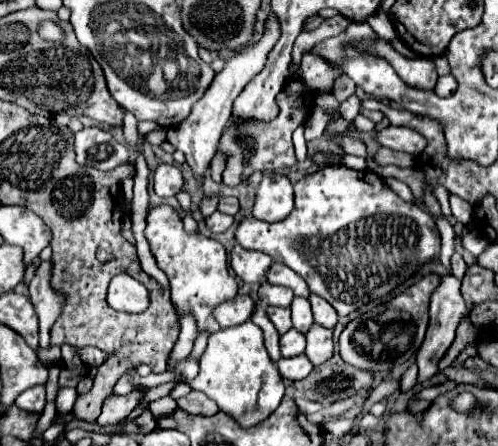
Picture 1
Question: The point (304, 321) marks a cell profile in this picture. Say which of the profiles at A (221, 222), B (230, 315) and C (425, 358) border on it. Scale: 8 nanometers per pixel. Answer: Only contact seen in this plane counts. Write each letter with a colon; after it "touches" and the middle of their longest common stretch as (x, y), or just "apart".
A: apart
B: apart
C: apart

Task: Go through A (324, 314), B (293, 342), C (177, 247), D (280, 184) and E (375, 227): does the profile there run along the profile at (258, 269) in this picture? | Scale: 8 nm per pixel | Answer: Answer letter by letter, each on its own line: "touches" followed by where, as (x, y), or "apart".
A: apart
B: apart
C: touches (230, 268)
D: apart
E: touches (256, 250)

